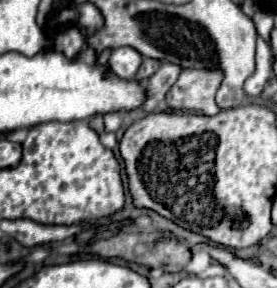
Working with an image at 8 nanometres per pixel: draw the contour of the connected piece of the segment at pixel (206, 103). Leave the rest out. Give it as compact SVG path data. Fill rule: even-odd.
M191 68L181 74L177 86L167 94L167 106L173 108L195 108L203 110L207 116L221 112L215 104L215 94L221 86L223 70L221 68Z

